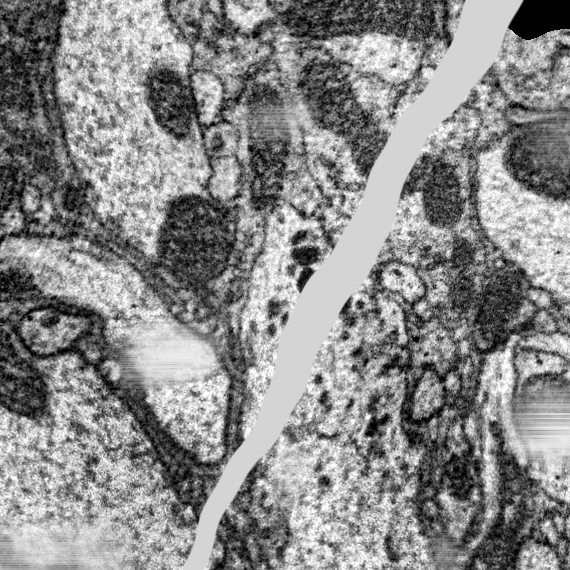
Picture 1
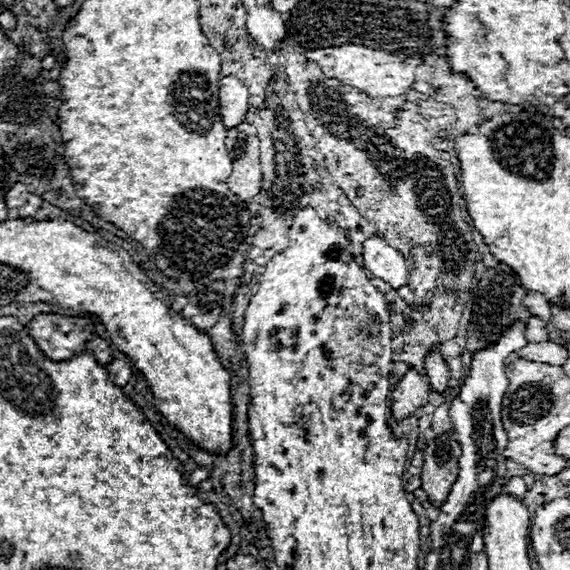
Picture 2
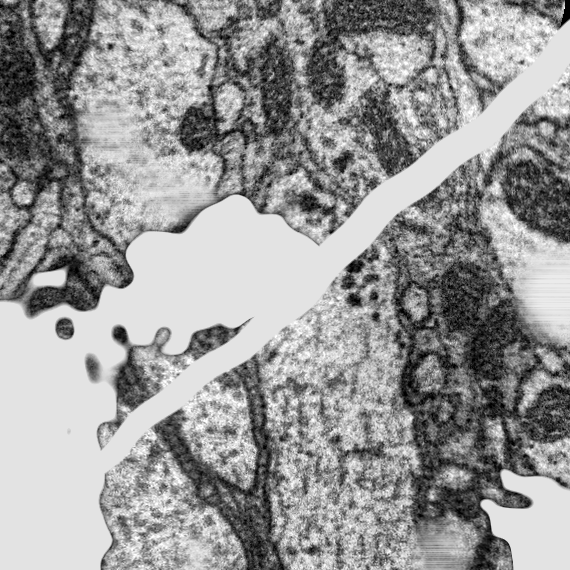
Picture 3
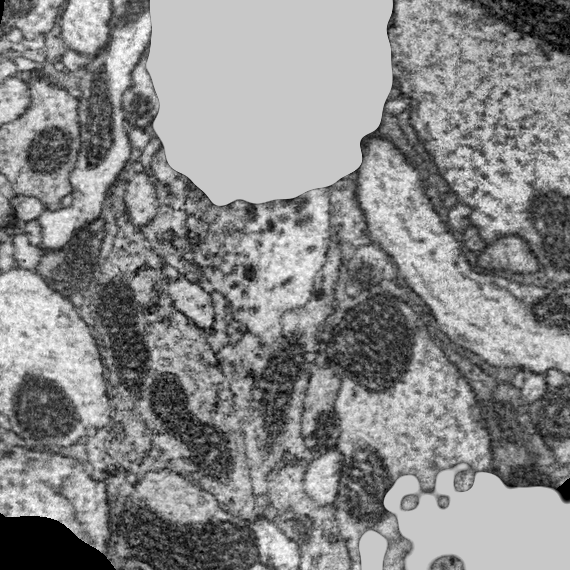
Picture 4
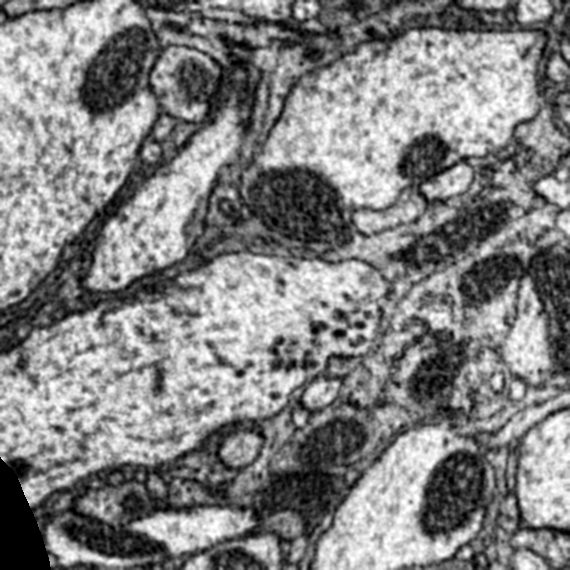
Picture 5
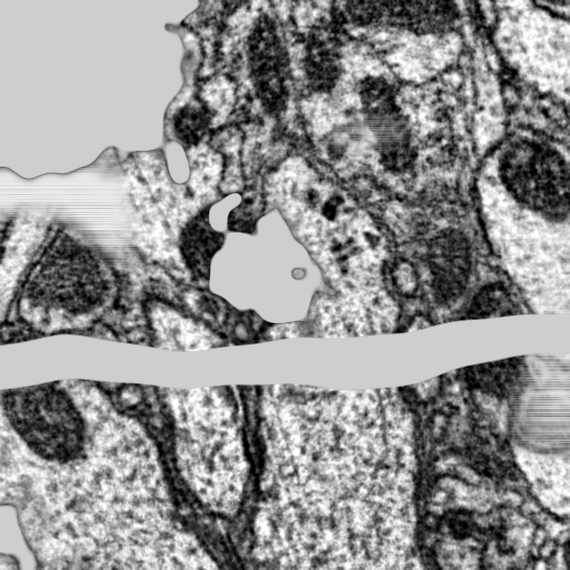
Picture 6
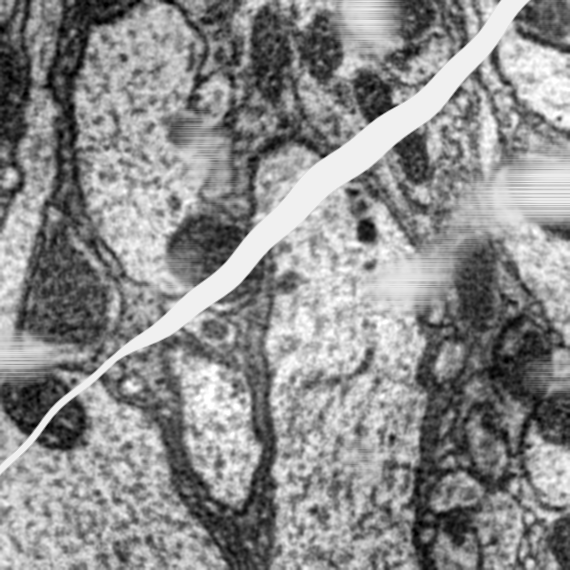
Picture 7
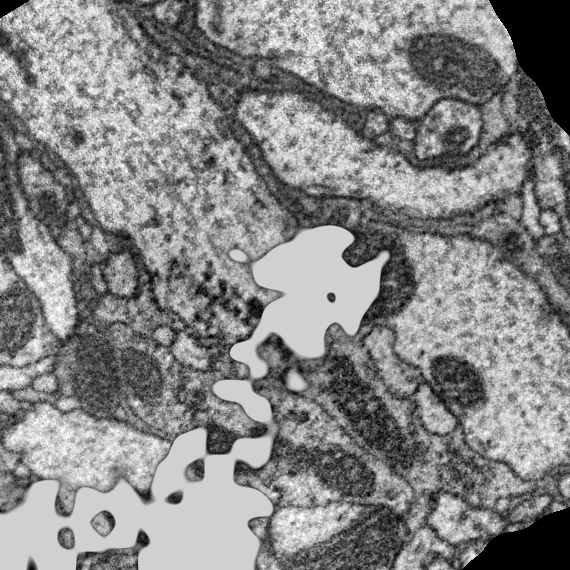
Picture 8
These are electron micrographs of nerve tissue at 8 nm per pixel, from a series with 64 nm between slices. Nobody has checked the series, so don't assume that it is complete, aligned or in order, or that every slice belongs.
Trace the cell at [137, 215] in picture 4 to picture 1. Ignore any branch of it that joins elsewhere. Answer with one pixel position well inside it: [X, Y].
[452, 382]

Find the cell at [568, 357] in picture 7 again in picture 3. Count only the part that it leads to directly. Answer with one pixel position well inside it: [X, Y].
[548, 359]

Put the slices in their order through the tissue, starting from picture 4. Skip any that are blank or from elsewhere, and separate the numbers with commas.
4, 2, 1, 8, 5, 3, 6, 7

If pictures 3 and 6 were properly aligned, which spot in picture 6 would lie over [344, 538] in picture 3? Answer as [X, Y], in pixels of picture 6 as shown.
[345, 545]

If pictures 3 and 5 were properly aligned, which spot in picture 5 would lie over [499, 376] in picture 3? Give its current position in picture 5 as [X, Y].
[261, 518]

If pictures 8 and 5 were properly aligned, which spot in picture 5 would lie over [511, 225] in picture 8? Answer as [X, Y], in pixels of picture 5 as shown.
[295, 48]

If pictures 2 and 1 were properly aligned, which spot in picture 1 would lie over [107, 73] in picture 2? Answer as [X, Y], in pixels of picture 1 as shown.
[88, 53]

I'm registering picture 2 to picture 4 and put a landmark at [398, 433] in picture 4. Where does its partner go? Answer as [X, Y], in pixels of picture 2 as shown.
[163, 146]

